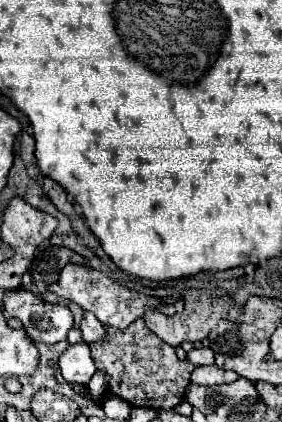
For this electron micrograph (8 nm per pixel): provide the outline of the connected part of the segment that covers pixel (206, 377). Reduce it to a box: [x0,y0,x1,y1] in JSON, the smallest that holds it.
[192,365,238,385]

